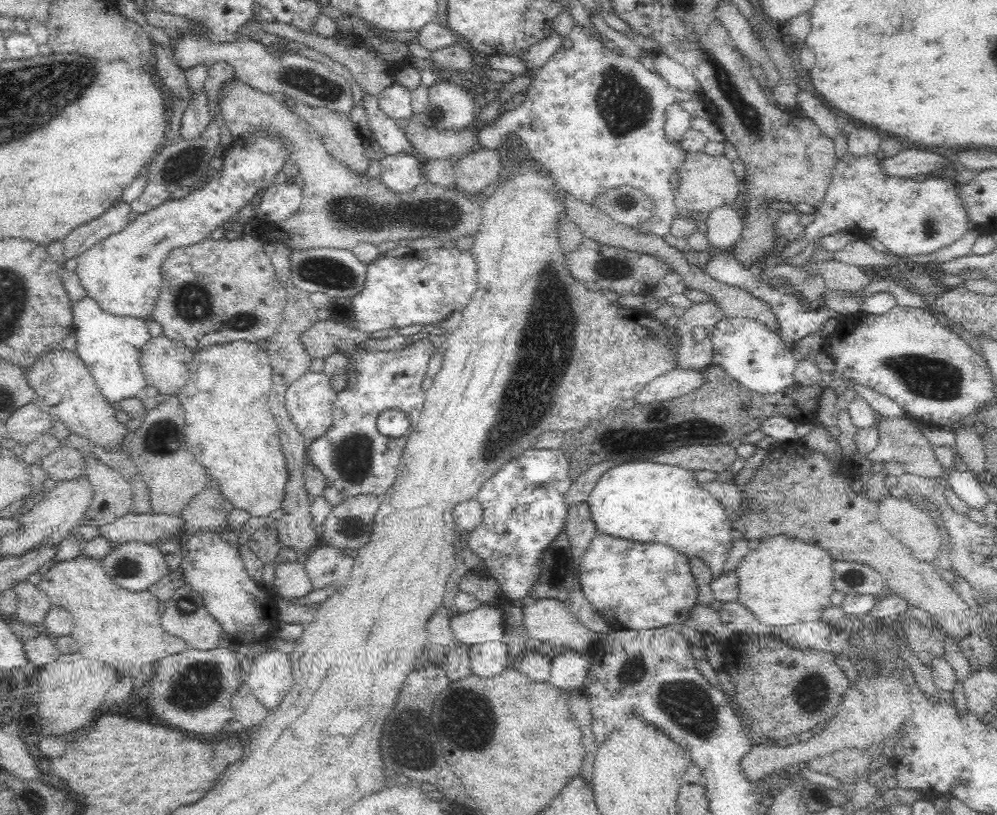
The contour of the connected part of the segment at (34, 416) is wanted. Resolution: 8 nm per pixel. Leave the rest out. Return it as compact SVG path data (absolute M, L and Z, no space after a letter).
M30 402L18 410L14 410L4 423L7 427L8 436L26 447L38 434L46 432L52 426L53 421L49 414L42 412L42 409L36 406L34 402Z

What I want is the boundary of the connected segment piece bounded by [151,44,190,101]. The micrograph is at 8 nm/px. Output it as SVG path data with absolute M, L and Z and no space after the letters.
M151 44L153 49L153 56L156 58L156 70L160 74L161 84L165 85L165 88L169 88L169 91L174 98L182 96L182 100L190 98L190 91L184 83L184 74L180 73L173 63L169 52L160 44Z

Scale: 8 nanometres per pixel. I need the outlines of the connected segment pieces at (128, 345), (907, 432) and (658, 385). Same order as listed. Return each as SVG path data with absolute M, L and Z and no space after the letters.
M86 295L73 303L73 323L77 355L91 372L106 400L109 403L118 402L143 394L147 384L138 365L138 354L140 348L151 340L145 320L106 312L91 296Z
M880 417L877 424L879 441L876 448L866 455L866 459L877 466L882 462L892 462L901 467L903 472L921 477L938 477L945 481L950 469L944 468L934 455L934 446L920 431L915 431L908 418L884 419Z
M672 369L653 378L634 396L636 406L658 400L672 400L698 388L704 382L703 370Z

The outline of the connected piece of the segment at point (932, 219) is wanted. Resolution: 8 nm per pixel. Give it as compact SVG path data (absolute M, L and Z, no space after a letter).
M848 152L835 161L826 200L815 212L815 217L816 220L805 228L802 239L783 241L780 246L782 263L806 250L810 243L839 231L868 234L880 241L890 254L909 257L925 256L950 246L974 226L960 201L957 185L937 177L914 181L884 175L880 157L871 154L856 158Z

